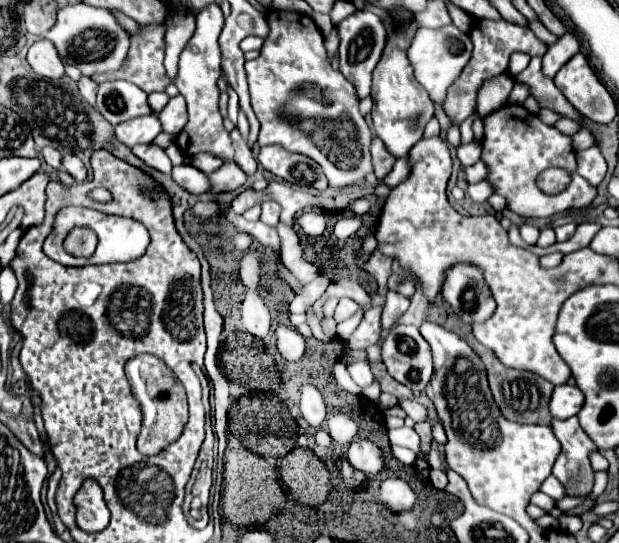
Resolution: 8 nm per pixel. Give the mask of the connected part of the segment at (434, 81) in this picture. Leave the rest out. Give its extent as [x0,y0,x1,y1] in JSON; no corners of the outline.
[407,25,473,103]

